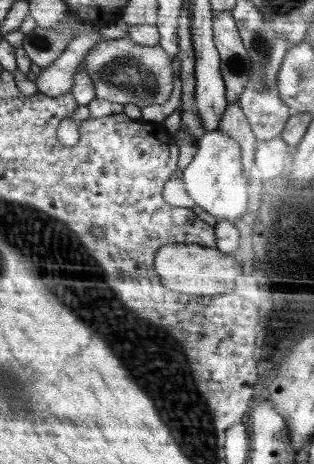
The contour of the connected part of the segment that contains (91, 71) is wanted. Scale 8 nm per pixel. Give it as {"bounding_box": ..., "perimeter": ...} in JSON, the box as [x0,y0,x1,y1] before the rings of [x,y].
{"bounding_box":[85,39,174,108],"perimeter":[[[111,39],[97,43],[85,57],[85,72],[91,77],[97,99],[111,103],[136,105],[138,108],[163,104],[170,98],[174,79],[172,59],[160,47],[148,47],[124,39]]]}

